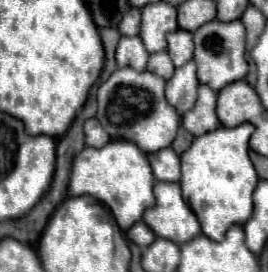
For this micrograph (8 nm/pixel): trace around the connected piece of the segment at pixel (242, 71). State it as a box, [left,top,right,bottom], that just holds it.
[194,20,248,92]

